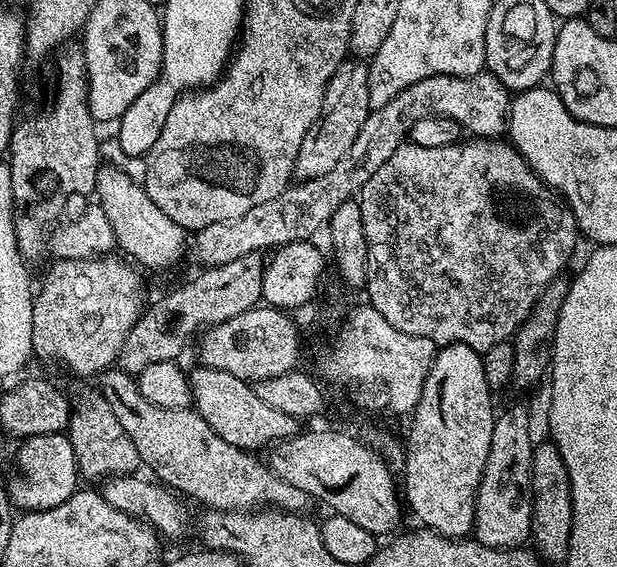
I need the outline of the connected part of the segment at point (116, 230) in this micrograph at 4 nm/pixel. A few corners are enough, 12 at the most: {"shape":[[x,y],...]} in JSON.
{"shape":[[113,164],[95,198],[117,246],[138,267],[187,254],[185,227]]}

